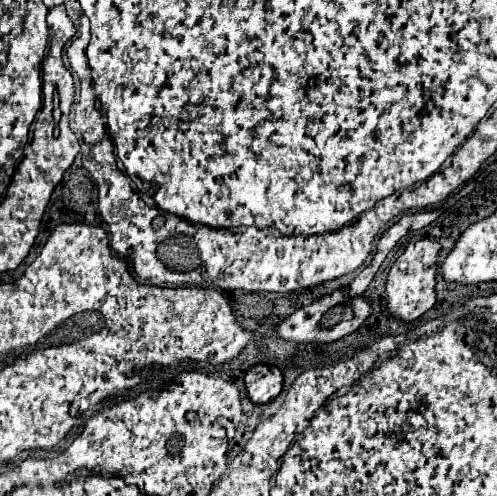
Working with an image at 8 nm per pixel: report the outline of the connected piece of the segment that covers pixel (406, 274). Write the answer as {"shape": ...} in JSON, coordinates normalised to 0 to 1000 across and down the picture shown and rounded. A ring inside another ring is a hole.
{"shape":[[[845,482],[817,498],[817,506],[797,522],[781,550],[777,591],[781,591],[781,623],[785,631],[809,639],[813,647],[833,647],[849,631],[857,631],[877,611],[877,530],[889,494],[881,486]]]}

